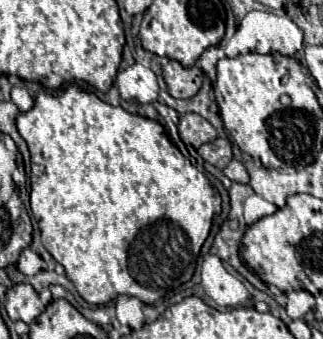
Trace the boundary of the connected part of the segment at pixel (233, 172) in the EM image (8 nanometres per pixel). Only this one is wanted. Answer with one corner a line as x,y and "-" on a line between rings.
231,160
223,172
225,172
225,176
231,178
233,182
239,182
239,184
247,184
247,182
249,182
249,174
247,174
243,162
239,162
239,160

